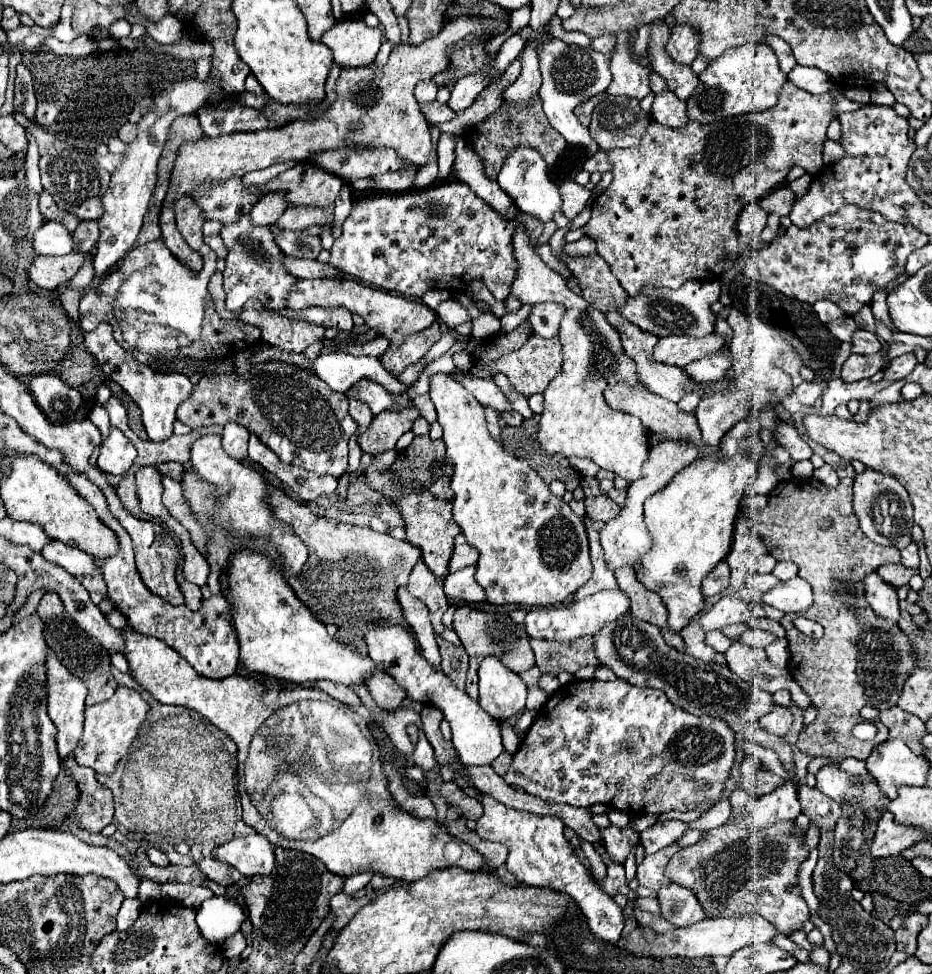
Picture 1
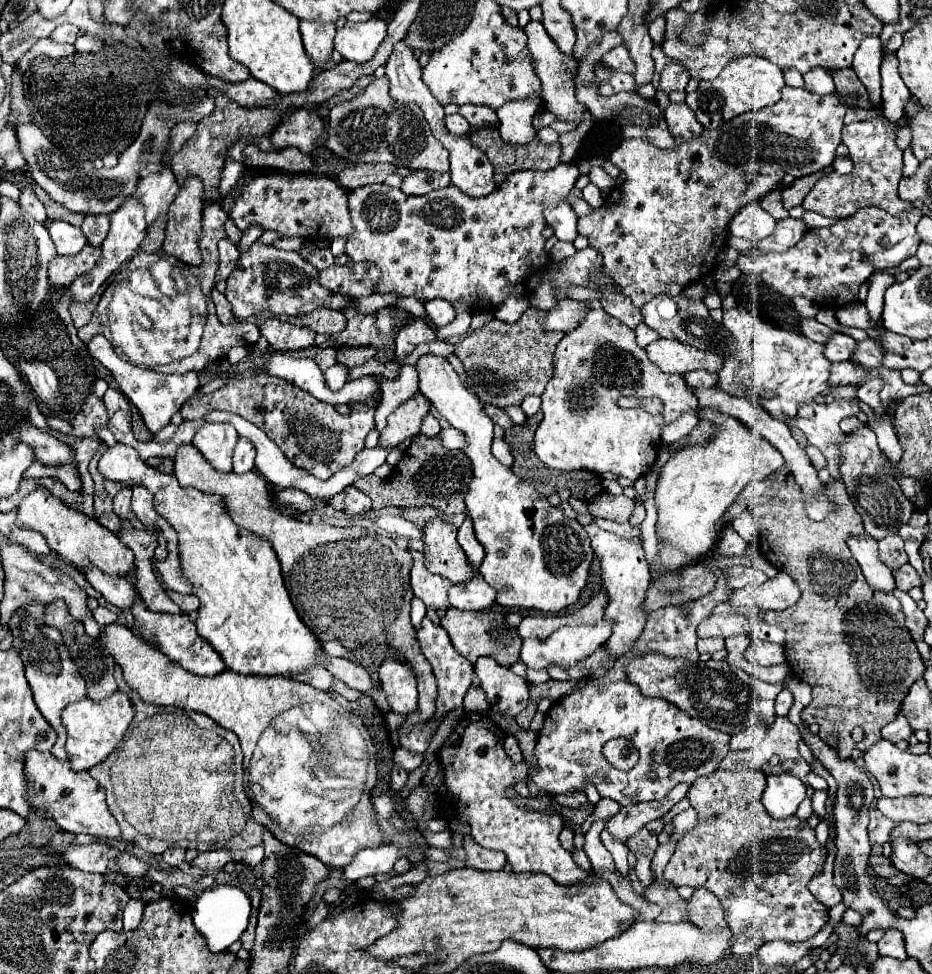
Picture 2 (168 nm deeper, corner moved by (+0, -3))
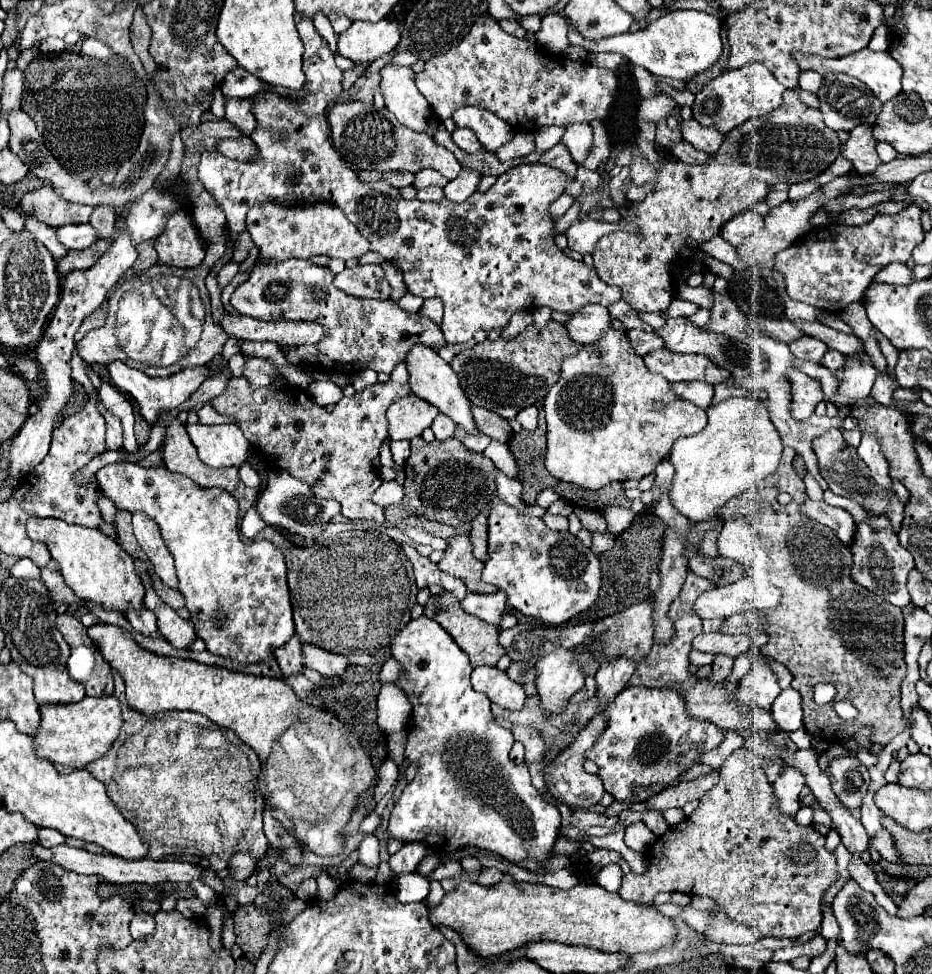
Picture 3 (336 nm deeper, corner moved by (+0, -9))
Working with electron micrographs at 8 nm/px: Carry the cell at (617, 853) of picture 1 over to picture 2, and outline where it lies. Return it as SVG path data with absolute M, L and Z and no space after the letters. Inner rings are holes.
M677 784L663 800L655 800L655 802L639 802L639 804L631 804L631 806L623 806L619 810L619 814L615 814L606 829L619 838L621 842L627 842L629 836L637 834L647 822L661 818L663 814L667 814L679 800L683 800L687 796L691 784Z

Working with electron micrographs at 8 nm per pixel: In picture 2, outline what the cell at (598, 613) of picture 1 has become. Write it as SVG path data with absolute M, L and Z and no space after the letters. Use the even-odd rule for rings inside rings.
M601 620L595 626L563 626L555 630L547 640L535 640L535 638L525 640L521 648L521 660L525 662L527 668L535 668L535 670L545 670L551 664L559 668L569 668L591 656L599 646L605 644L609 636L611 636L611 622L605 620Z

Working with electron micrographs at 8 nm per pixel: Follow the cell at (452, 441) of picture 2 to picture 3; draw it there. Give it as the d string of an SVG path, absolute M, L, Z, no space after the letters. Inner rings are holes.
M479 434L479 436L465 436L461 438L463 440L463 446L467 446L467 450L471 452L483 452L487 448L487 444L491 442L491 438Z

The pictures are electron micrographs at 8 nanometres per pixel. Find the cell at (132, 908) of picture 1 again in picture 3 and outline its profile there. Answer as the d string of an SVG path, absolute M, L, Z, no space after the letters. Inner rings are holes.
M137 912L137 914L133 916L133 920L131 920L129 930L131 930L131 936L133 936L135 940L151 934L151 932L155 930L153 914L149 914L149 912Z

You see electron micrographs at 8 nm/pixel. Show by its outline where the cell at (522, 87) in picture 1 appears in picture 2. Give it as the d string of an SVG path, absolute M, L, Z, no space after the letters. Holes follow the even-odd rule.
M515 100L515 102L507 102L497 110L499 116L499 134L503 138L503 142L509 144L529 144L537 130L533 128L533 116L539 110L539 102L537 100Z

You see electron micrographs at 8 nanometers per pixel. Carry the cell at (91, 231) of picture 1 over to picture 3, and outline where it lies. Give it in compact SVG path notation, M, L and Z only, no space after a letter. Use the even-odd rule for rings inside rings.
M107 206L95 208L89 224L95 228L97 238L111 238L115 234L115 210Z

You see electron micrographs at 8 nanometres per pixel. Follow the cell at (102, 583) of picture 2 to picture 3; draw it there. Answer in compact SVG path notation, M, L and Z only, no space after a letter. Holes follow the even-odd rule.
M131 606L125 610L125 618L129 620L129 624L133 626L133 630L141 632L141 634L147 634L147 636L159 636L159 630L157 630L157 620L155 620L155 614L149 610L149 608L141 608L139 612L137 610L131 610Z

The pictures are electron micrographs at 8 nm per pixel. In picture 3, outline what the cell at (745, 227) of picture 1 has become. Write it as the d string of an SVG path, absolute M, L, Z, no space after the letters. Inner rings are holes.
M745 210L723 226L721 236L733 246L741 246L751 234L759 234L759 230L763 230L763 216L757 210Z

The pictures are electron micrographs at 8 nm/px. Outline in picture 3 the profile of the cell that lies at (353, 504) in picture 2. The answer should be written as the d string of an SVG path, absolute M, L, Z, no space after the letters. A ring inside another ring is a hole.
M399 364L391 372L389 382L373 384L351 398L341 398L333 412L311 402L309 394L301 388L275 390L271 384L253 388L245 376L229 378L227 388L211 400L211 406L219 414L233 416L237 426L247 430L247 440L267 456L271 468L287 470L291 476L307 482L319 498L337 500L345 518L383 524L383 508L371 502L373 492L381 486L371 460L379 454L381 442L387 438L387 408L409 392L407 366Z

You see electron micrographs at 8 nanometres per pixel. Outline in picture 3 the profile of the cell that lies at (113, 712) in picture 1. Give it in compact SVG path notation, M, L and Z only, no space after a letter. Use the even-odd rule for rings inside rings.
M85 696L77 704L63 704L63 706L47 704L39 708L39 712L41 712L41 726L33 736L37 754L51 762L59 762L63 766L73 768L85 768L89 762L103 758L103 754L111 750L123 726L121 706L115 696L103 696L103 698Z

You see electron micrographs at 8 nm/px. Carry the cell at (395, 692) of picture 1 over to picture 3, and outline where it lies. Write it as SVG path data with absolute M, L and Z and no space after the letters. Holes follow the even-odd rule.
M303 644L303 662L307 668L321 672L327 678L341 678L347 668L347 656Z

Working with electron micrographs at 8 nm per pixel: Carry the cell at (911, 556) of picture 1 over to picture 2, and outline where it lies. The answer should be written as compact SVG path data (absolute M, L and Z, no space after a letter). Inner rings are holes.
M887 534L887 536L881 538L877 544L879 544L879 558L881 558L881 562L883 562L887 568L897 570L897 568L901 568L903 564L909 562L907 552L903 550L903 540L901 540L901 536L897 536L897 534Z

